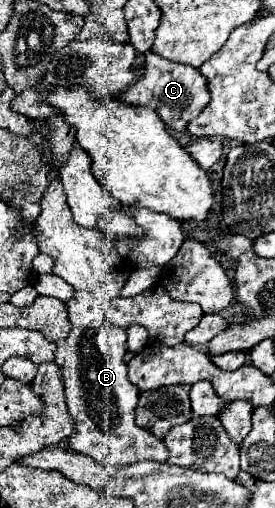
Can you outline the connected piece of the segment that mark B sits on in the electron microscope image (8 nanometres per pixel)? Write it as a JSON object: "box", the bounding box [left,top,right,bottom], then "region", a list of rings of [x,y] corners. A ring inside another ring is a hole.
{"box":[34,173,168,465],"region":[[[52,173],[50,187],[40,203],[42,213],[34,223],[38,249],[54,259],[52,273],[76,289],[76,297],[66,303],[72,331],[64,341],[56,343],[54,357],[66,391],[66,405],[76,423],[76,433],[68,437],[66,443],[72,451],[84,453],[100,465],[128,465],[148,459],[164,463],[168,451],[162,439],[134,423],[134,407],[140,389],[128,381],[128,367],[122,359],[128,349],[126,331],[106,319],[106,309],[112,297],[120,295],[130,271],[102,231],[86,229],[72,221],[58,173]]]}

